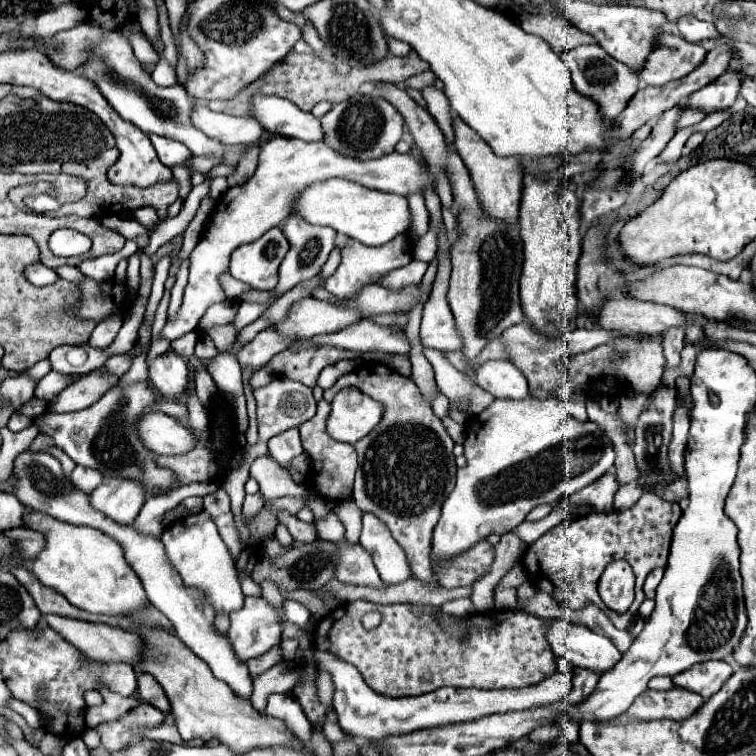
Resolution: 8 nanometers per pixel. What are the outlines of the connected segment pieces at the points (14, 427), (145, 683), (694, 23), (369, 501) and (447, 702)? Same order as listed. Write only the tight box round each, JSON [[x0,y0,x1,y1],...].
[[8,413,32,431],[138,673,170,713],[678,17,720,43],[324,363,456,583],[314,649,572,739]]

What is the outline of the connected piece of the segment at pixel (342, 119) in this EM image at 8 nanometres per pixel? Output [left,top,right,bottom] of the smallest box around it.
[320,95,404,161]

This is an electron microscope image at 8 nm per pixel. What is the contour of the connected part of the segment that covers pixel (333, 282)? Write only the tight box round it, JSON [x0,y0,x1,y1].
[324,233,412,299]

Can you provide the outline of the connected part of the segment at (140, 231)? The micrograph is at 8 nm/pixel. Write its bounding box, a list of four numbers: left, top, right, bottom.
[104,216,148,247]

